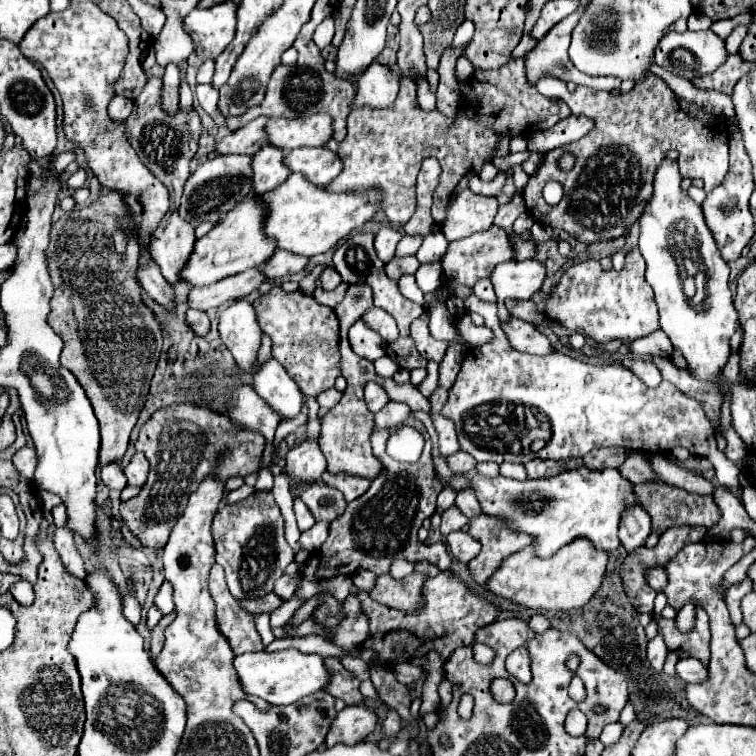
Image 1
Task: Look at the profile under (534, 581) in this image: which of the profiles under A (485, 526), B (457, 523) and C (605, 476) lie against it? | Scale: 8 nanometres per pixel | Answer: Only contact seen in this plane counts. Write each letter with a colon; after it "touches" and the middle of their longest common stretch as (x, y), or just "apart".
A: touches (505, 559)
B: apart
C: touches (568, 544)

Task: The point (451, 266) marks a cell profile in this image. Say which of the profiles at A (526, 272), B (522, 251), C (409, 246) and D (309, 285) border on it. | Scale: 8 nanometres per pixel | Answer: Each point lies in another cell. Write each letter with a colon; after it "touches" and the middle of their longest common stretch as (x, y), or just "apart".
A: touches (498, 264)
B: touches (510, 246)
C: apart
D: apart

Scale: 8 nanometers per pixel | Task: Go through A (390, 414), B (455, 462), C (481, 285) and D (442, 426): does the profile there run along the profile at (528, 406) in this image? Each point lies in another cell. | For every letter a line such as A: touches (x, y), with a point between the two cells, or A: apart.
A: apart
B: touches (469, 454)
C: touches (483, 299)
D: touches (454, 427)

